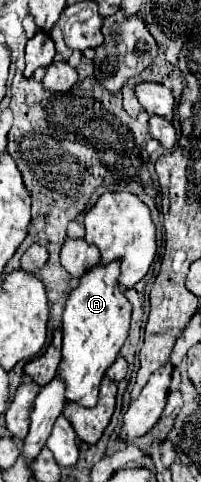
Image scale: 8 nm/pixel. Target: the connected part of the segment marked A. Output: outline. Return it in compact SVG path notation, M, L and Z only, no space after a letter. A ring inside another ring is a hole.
M119 259L91 267L79 285L69 293L63 313L63 359L59 373L67 385L67 401L83 407L95 407L99 395L99 383L111 363L117 359L121 347L129 337L131 303L119 287Z

